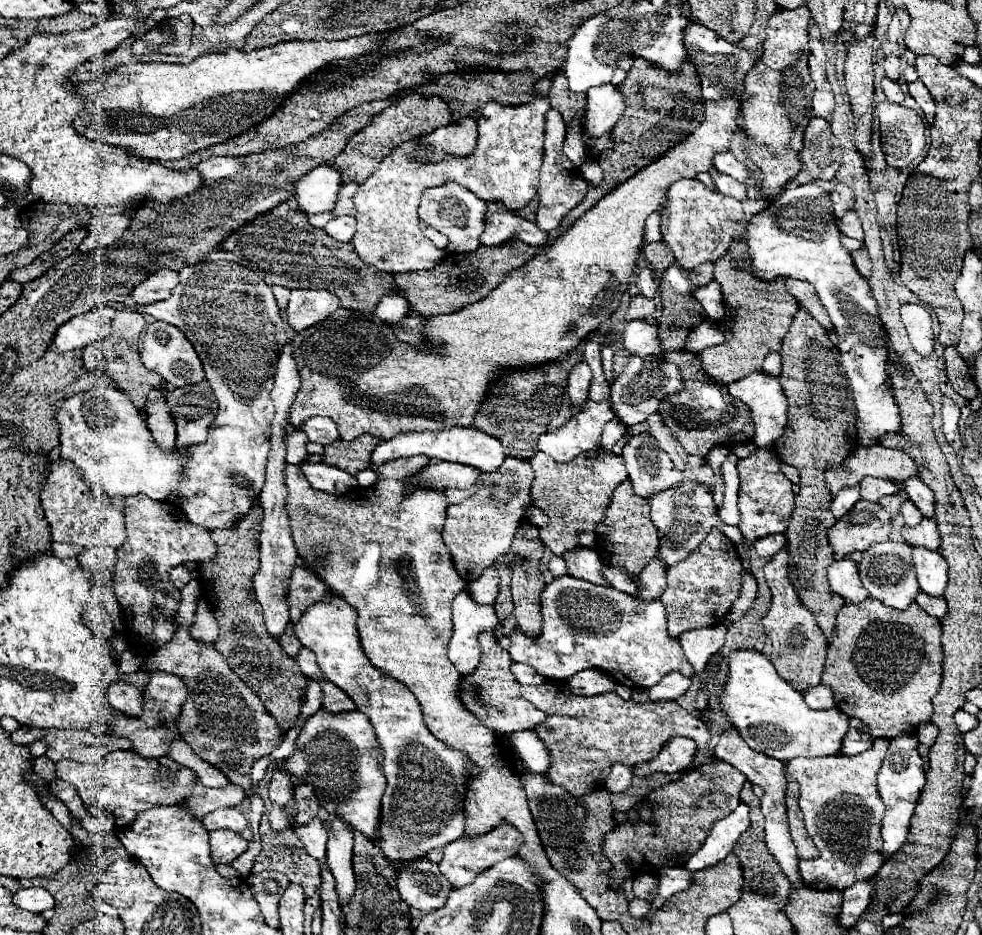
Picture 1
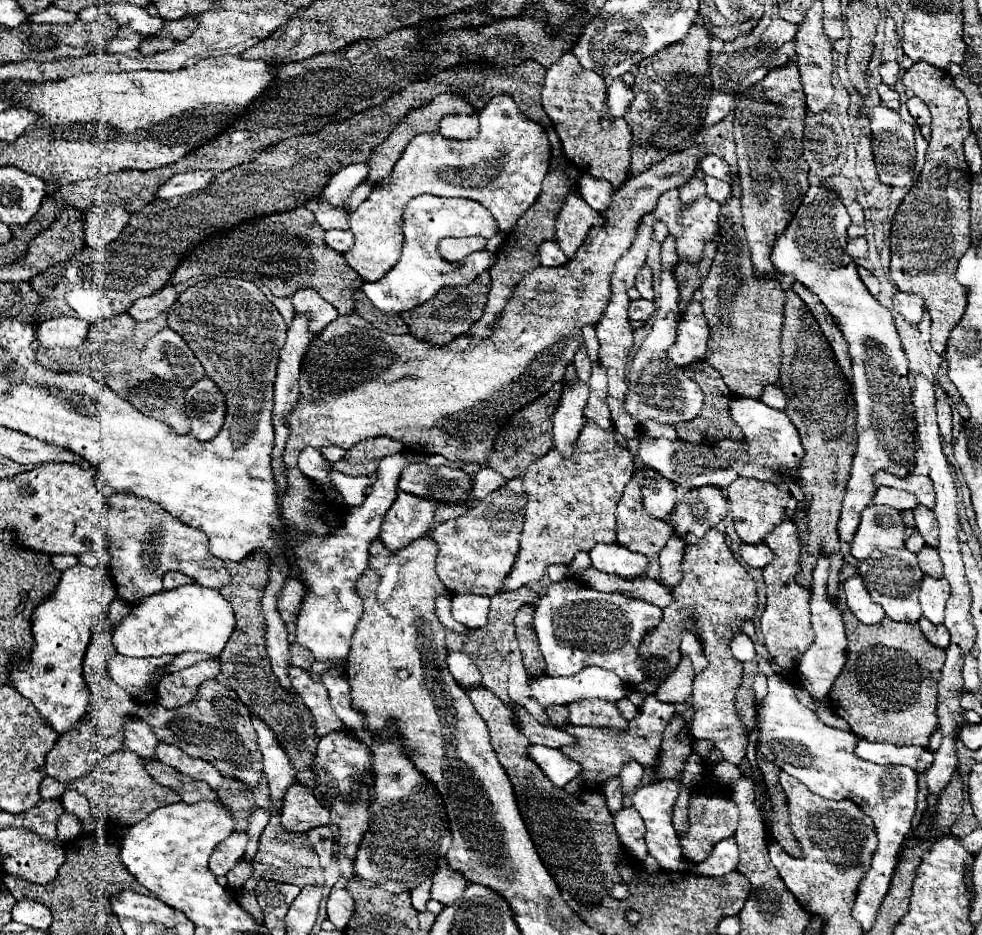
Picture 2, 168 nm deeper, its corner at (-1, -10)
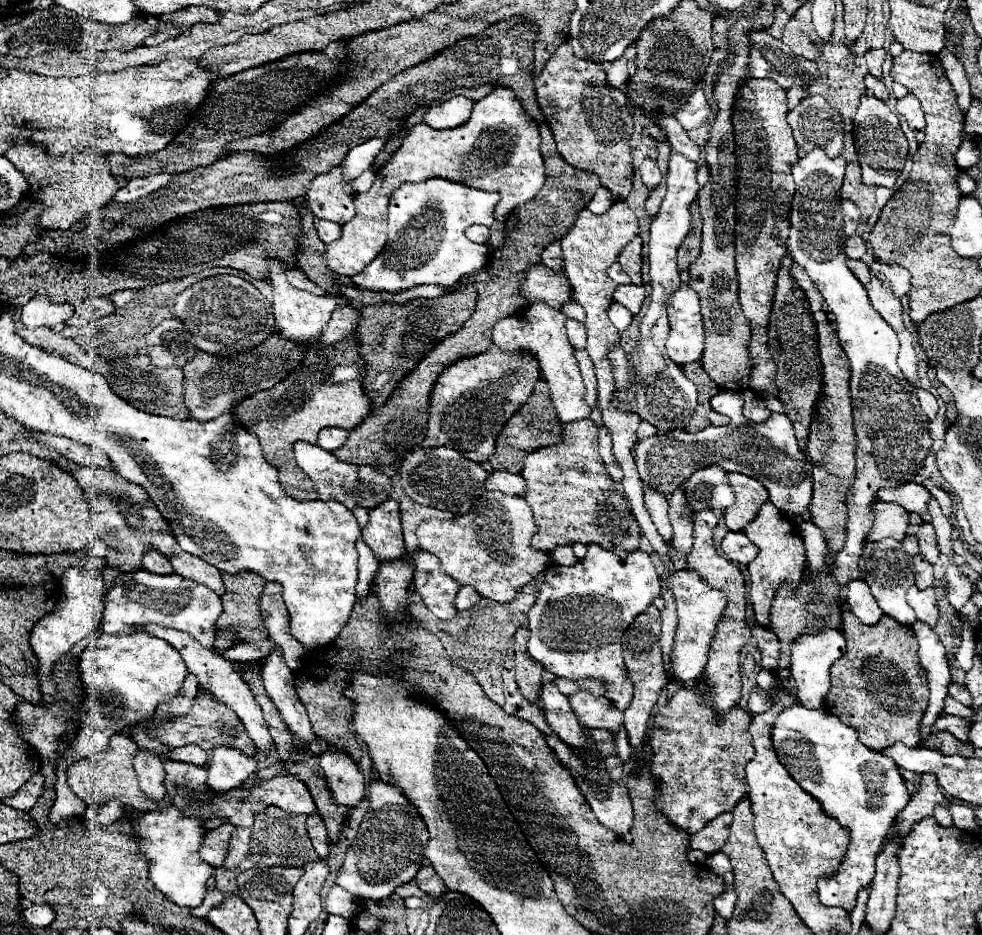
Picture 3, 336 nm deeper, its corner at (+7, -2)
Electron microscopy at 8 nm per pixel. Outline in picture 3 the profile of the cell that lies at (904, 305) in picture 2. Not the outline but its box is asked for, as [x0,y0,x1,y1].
[870,257,910,297]

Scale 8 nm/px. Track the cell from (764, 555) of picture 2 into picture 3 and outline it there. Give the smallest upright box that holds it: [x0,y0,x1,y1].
[720,531,756,565]

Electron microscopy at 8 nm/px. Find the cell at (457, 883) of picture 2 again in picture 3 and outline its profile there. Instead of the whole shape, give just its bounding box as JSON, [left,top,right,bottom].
[416,865,446,897]

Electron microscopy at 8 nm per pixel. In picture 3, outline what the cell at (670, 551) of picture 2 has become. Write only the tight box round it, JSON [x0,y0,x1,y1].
[670,489,694,553]

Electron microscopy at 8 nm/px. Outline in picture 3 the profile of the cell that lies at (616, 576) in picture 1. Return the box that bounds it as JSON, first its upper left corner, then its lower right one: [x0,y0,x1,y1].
[668,569,728,683]

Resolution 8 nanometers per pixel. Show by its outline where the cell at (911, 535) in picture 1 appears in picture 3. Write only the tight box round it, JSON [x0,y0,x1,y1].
[914,555,934,589]

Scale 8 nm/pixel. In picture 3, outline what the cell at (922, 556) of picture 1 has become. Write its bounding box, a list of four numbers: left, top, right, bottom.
[908,587,940,627]

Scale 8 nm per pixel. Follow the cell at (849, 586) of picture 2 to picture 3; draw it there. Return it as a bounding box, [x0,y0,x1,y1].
[846,579,884,625]

